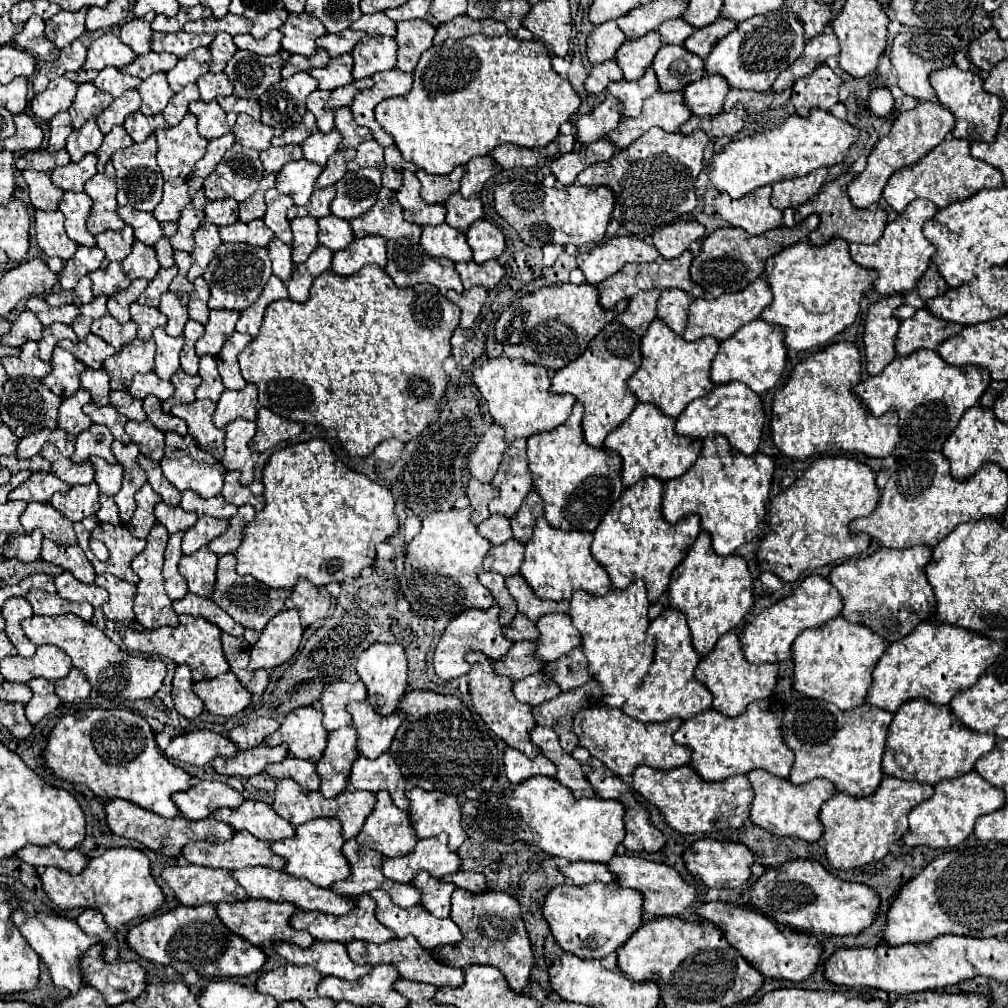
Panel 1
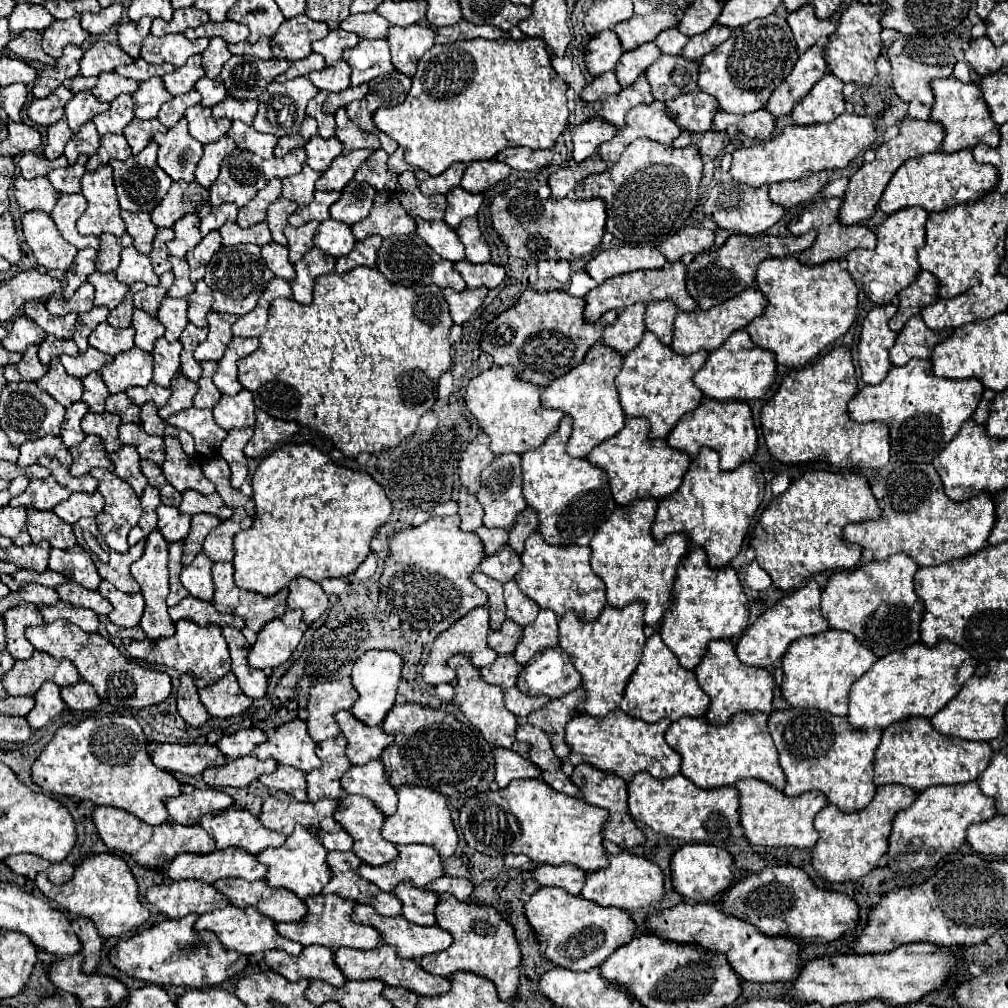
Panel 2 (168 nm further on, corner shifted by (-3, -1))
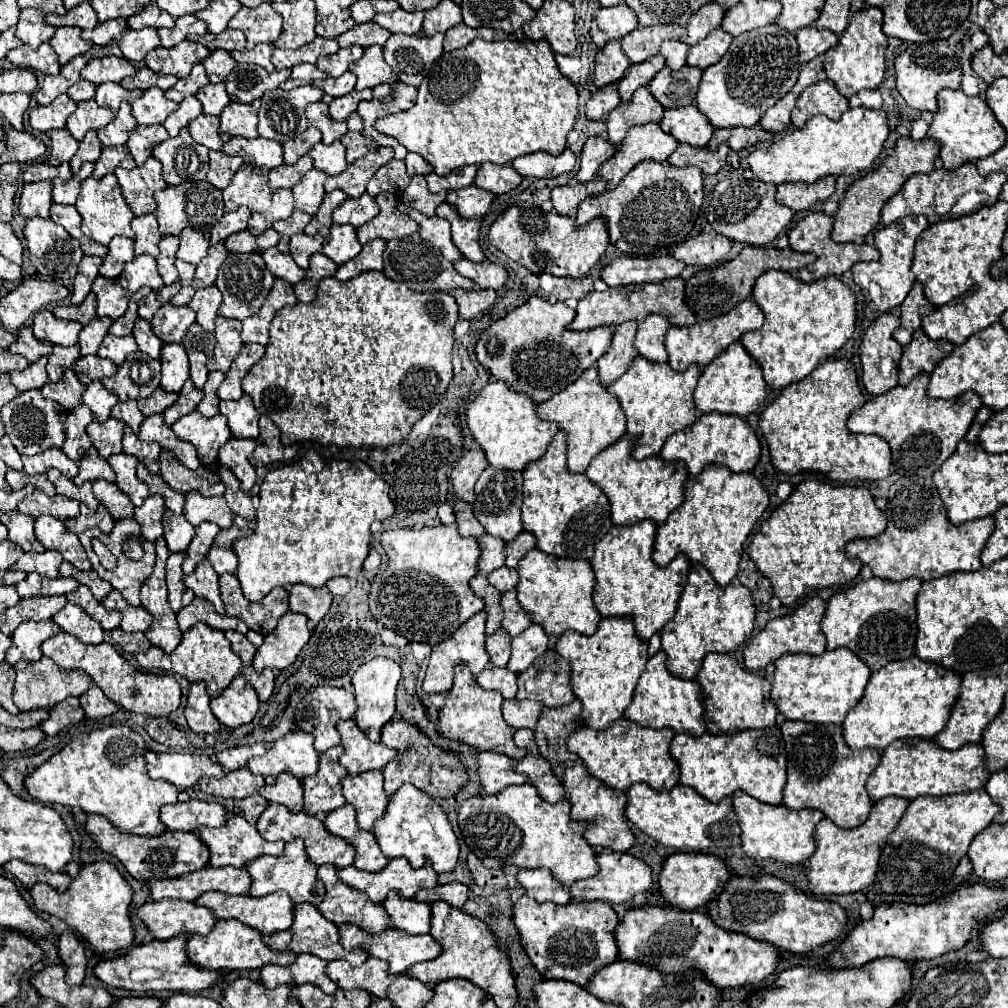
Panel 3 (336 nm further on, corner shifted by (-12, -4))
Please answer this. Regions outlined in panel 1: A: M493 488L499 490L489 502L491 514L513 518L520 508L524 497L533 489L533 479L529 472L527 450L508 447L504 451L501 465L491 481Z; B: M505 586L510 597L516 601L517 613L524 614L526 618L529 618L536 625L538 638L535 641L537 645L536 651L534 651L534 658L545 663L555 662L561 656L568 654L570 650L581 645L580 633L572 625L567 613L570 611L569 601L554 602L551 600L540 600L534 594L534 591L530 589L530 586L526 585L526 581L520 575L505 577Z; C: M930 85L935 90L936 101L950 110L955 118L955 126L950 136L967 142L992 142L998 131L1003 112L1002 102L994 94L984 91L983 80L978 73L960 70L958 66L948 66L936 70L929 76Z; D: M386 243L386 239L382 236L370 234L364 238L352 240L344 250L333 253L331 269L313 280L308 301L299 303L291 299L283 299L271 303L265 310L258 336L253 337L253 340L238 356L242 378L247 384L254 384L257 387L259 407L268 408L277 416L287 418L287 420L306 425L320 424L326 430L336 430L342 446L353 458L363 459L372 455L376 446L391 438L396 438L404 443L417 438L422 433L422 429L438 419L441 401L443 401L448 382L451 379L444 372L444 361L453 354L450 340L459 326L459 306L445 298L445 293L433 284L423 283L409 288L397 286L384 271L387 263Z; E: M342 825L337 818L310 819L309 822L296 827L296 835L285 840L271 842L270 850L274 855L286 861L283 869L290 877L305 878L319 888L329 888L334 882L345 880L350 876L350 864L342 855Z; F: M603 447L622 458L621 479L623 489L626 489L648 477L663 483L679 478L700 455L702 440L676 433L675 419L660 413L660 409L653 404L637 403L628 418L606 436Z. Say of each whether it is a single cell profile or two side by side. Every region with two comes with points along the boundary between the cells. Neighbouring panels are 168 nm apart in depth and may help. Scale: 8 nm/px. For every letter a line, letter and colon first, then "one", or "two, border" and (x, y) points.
A: one
B: two, border (566, 613), (550, 612), (542, 614), (534, 622)
C: one
D: two, border (330, 269), (340, 275), (351, 275), (366, 263), (377, 264), (383, 269)
E: one
F: one

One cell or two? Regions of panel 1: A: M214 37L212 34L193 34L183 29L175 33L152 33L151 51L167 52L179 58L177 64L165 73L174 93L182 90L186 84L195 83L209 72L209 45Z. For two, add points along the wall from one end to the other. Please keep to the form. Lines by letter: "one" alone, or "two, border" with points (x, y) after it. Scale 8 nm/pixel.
A: two, border (208, 47), (198, 46), (179, 58)

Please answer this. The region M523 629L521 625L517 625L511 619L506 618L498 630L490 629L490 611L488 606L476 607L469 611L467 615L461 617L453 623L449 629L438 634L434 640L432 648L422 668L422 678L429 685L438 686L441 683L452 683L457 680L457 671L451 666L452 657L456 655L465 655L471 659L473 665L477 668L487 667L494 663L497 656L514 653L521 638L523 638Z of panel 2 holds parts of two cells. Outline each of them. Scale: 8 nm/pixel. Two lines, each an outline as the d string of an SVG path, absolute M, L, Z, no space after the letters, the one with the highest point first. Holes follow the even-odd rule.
M488 606L476 607L476 609L469 611L467 615L453 623L449 629L438 634L432 644L427 663L422 668L423 680L432 686L438 686L441 683L454 684L454 681L457 680L457 671L452 668L451 660L456 655L465 655L477 668L487 667L487 665L494 663L498 654L488 645L490 632L492 630L490 629Z
M506 618L498 630L492 631L488 637L488 645L497 652L498 656L514 653L521 638L523 638L523 629L511 619Z

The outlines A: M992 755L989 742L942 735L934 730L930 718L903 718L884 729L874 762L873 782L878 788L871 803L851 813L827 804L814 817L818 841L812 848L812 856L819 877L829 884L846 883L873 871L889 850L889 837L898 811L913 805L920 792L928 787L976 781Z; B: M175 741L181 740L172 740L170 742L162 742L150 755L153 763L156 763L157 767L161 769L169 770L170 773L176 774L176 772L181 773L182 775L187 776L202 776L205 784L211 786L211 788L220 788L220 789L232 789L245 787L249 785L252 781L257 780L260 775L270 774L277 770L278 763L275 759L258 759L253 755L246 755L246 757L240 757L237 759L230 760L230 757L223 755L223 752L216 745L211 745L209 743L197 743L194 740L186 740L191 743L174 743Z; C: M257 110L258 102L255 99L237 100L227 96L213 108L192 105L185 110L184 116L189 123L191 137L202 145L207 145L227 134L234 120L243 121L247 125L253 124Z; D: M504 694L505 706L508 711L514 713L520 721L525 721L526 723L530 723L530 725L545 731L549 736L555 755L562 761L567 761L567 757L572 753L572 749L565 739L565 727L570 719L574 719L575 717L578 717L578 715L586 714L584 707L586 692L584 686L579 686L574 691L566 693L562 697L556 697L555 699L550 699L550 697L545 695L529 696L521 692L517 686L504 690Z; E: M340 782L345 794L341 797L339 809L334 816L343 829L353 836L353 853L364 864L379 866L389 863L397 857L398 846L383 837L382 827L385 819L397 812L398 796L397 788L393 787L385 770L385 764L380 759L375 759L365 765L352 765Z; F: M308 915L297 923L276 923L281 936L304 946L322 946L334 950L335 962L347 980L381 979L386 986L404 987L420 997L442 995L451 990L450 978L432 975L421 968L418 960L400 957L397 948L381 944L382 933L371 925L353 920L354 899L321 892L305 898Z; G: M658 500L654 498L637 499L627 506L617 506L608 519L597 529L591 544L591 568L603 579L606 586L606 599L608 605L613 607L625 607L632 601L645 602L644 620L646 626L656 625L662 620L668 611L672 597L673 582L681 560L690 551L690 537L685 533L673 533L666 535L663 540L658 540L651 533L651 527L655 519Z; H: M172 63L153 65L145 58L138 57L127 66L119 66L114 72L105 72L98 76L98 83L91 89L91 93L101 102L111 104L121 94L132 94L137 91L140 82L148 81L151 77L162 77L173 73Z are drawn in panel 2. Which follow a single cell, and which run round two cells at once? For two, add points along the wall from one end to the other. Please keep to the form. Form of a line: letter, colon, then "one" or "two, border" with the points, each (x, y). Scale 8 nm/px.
A: two, border (878, 786), (880, 784), (896, 783), (909, 786), (919, 792)
B: two, border (229, 760), (220, 765), (209, 766), (202, 775)
C: two, border (212, 108), (211, 114), (214, 118), (226, 117), (232, 121)
D: two, border (552, 700), (535, 709), (525, 720)
E: two, border (345, 793), (368, 796), (387, 816)
F: two, border (380, 944), (370, 949), (340, 946), (334, 950)
G: one
H: two, border (113, 72), (128, 78), (134, 78), (139, 82)

